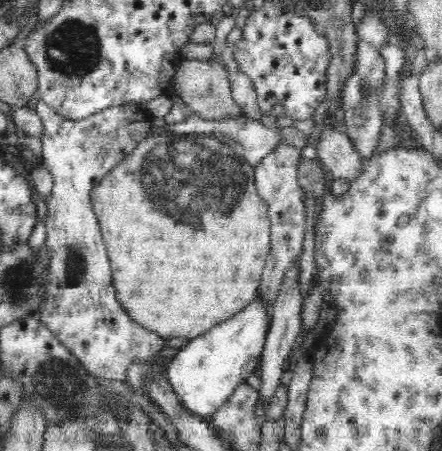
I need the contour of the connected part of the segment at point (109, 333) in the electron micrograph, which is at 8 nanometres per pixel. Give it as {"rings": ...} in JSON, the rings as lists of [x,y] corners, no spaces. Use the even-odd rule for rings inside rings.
{"rings":[[[39,99],[36,105],[36,112],[41,116],[43,121],[44,132],[41,135],[42,141],[42,163],[41,166],[46,167],[53,177],[53,188],[51,194],[45,201],[42,201],[43,214],[46,224],[46,242],[44,243],[49,247],[51,251],[51,259],[48,265],[48,285],[46,287],[46,302],[43,307],[41,307],[39,312],[40,320],[46,327],[55,335],[55,338],[69,351],[71,355],[81,363],[81,366],[89,372],[93,377],[103,378],[103,379],[116,379],[117,381],[124,382],[128,387],[129,383],[126,380],[127,369],[133,365],[133,363],[147,363],[149,359],[153,358],[161,350],[165,349],[167,346],[164,345],[164,341],[160,336],[155,333],[148,331],[143,327],[129,318],[120,303],[116,301],[116,291],[112,284],[112,271],[111,265],[109,265],[107,257],[107,248],[105,247],[103,236],[101,235],[101,230],[99,227],[99,222],[97,216],[94,212],[94,207],[91,206],[91,191],[99,185],[105,175],[109,174],[111,170],[114,169],[119,163],[123,162],[123,159],[127,158],[127,155],[137,147],[140,141],[143,141],[145,137],[152,131],[151,121],[147,117],[147,112],[145,112],[138,104],[129,104],[128,106],[120,105],[113,106],[95,113],[82,119],[81,121],[70,120],[69,118],[64,118],[59,115],[58,112],[45,103],[43,100]]]}

